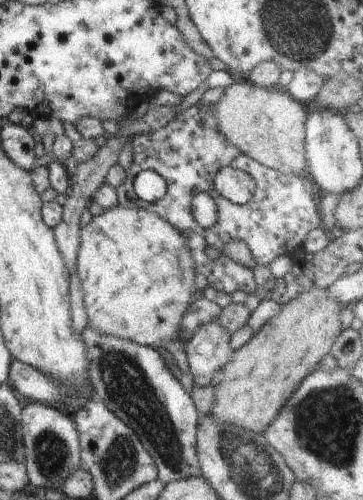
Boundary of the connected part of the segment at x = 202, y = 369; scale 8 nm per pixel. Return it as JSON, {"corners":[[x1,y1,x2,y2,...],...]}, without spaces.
{"corners":[[211,321,200,326,187,342,182,343,196,384,206,387,214,373,224,369,232,353,230,342,231,333,217,321]]}

